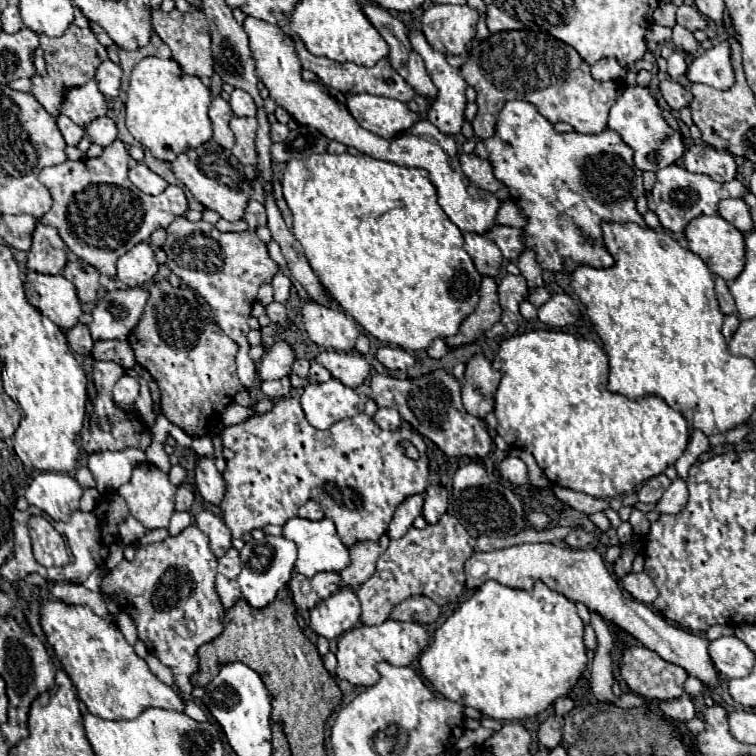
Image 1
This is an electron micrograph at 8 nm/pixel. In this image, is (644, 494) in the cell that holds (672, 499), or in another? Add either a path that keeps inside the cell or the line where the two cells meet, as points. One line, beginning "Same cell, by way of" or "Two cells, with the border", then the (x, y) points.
Two cells, with the border (655, 504), (659, 501), (659, 498), (661, 498), (661, 496), (665, 493), (665, 490), (671, 485), (672, 482)

